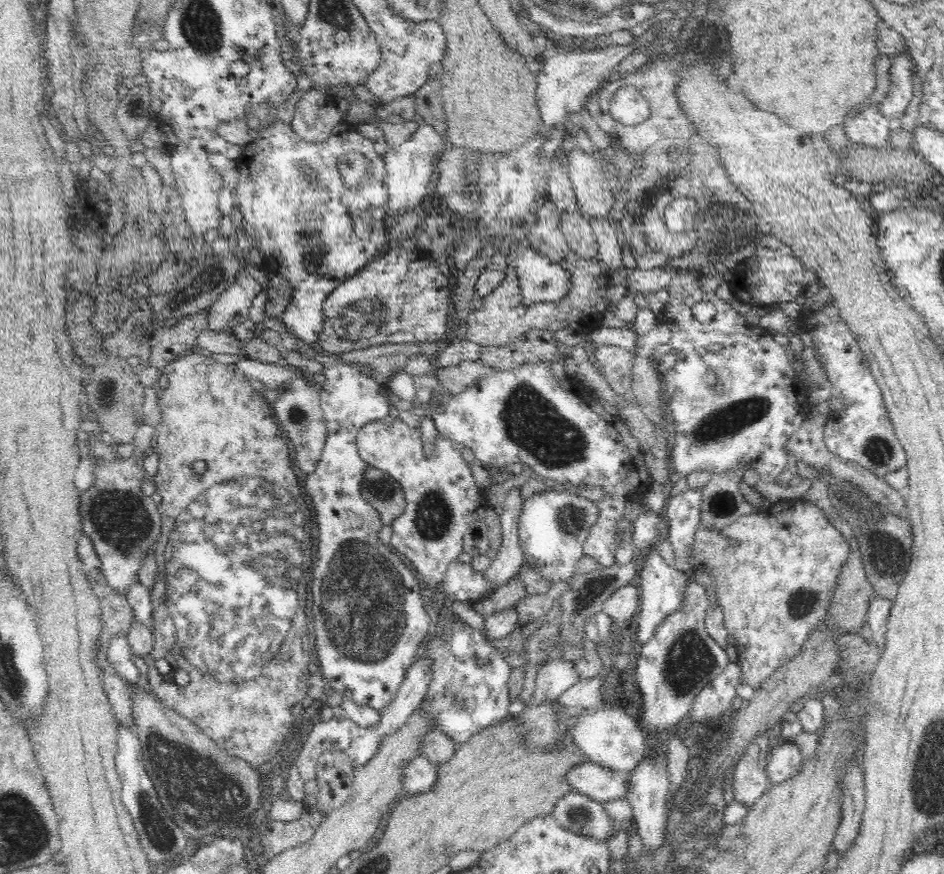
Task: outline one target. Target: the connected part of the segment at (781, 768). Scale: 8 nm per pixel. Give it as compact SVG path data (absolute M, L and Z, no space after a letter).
M785 742L771 750L766 765L769 787L790 780L803 765L803 754L793 742Z

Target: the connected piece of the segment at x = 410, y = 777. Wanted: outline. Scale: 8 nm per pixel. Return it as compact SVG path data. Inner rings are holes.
M422 754L414 758L412 762L408 762L402 768L402 784L403 790L407 794L420 794L420 792L428 792L436 782L438 782L438 767Z

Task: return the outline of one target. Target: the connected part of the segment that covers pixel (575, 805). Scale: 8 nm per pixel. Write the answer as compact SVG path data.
M574 790L562 796L555 805L552 816L560 826L576 834L597 838L602 842L626 827L626 824L610 817L602 803L591 800L588 795Z

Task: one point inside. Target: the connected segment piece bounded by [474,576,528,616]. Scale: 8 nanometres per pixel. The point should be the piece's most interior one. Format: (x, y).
(505, 597)

